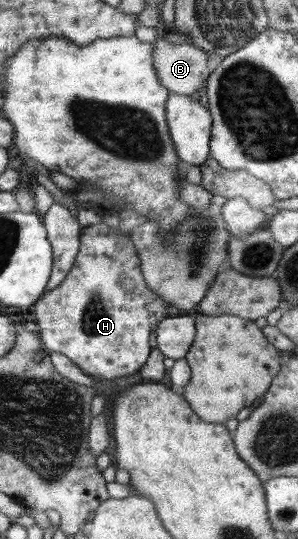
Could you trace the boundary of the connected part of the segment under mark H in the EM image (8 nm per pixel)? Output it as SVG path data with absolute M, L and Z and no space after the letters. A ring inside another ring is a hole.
M105 223L83 227L80 247L73 267L59 286L46 291L35 303L35 323L47 353L63 353L87 375L113 380L135 375L145 365L151 345L149 337L156 325L167 317L169 303L155 295L144 283L140 259L133 241Z

